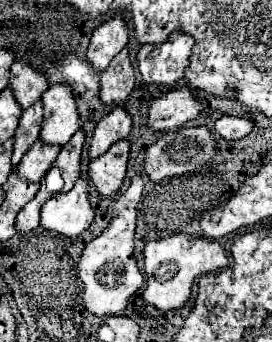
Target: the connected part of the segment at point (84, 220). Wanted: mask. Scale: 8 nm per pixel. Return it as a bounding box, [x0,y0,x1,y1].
[41,179,95,237]

